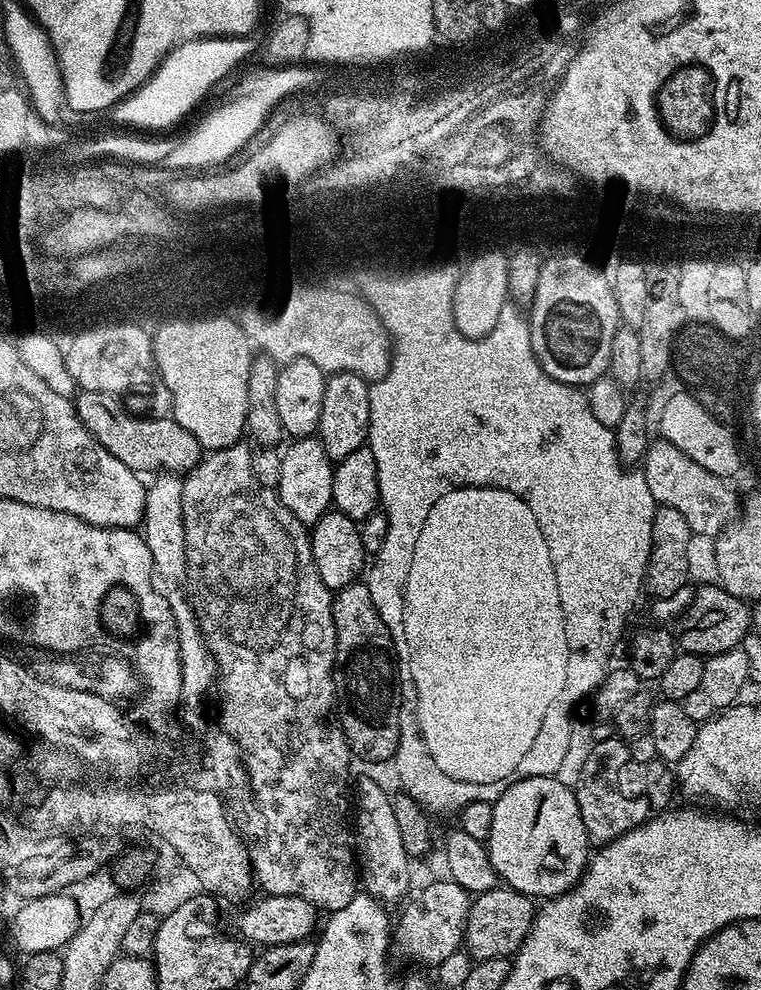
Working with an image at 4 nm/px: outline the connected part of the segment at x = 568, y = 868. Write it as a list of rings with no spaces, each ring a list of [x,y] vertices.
[[[535,776],[519,780],[496,797],[492,809],[494,822],[490,822],[486,851],[497,877],[507,887],[521,892],[524,896],[551,898],[569,892],[580,883],[580,877],[583,876],[590,859],[590,845],[586,826],[582,826],[582,814],[578,810],[576,793],[569,785],[567,788],[556,776]]]

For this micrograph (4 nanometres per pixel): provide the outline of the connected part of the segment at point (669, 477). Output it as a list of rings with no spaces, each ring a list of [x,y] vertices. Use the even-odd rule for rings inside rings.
[[[663,438],[649,445],[642,461],[642,471],[657,505],[678,510],[697,537],[714,538],[739,517],[739,495],[736,496],[723,481],[725,479],[719,473],[706,470],[697,459],[683,454]]]

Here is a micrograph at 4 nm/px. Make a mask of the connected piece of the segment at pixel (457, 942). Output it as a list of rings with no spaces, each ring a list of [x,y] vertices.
[[[451,878],[436,880],[428,884],[403,910],[398,924],[392,930],[392,950],[402,958],[420,964],[439,966],[450,954],[461,951],[468,911],[473,897],[459,882]]]

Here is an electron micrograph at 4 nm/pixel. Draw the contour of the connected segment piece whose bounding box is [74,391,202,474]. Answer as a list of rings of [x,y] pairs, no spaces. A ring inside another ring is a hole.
[[[81,391],[75,397],[76,416],[90,430],[92,437],[98,441],[118,462],[126,462],[137,474],[187,474],[200,463],[202,449],[198,438],[190,434],[178,422],[168,416],[131,416],[124,409],[125,401],[109,392]]]

